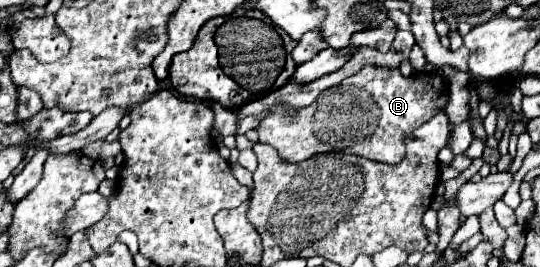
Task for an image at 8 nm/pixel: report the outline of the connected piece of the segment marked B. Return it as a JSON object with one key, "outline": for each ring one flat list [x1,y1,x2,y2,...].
{"outline":[[363,66,357,74,345,78,341,84,321,92,317,100,287,116,273,110,261,120,257,128,259,140,279,150,287,162,301,162,325,152,345,152,363,156,383,164,401,162,405,156,403,138,433,114,445,110,449,102,449,84,437,72,417,72,409,78,401,76,397,68]]}

